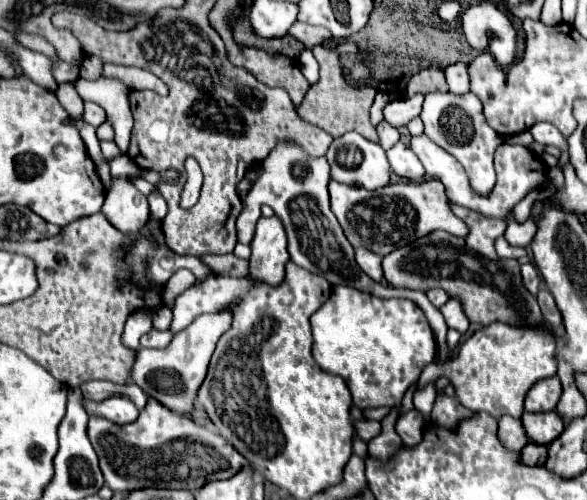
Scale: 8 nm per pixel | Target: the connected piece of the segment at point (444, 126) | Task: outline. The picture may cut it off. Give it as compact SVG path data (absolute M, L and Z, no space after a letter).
M470 91L464 95L428 93L420 117L424 121L424 133L466 167L466 173L470 177L474 191L480 195L488 195L496 183L496 173L494 173L494 163L492 163L494 151L498 145L504 143L504 137L500 137L486 123L482 115L480 99Z

